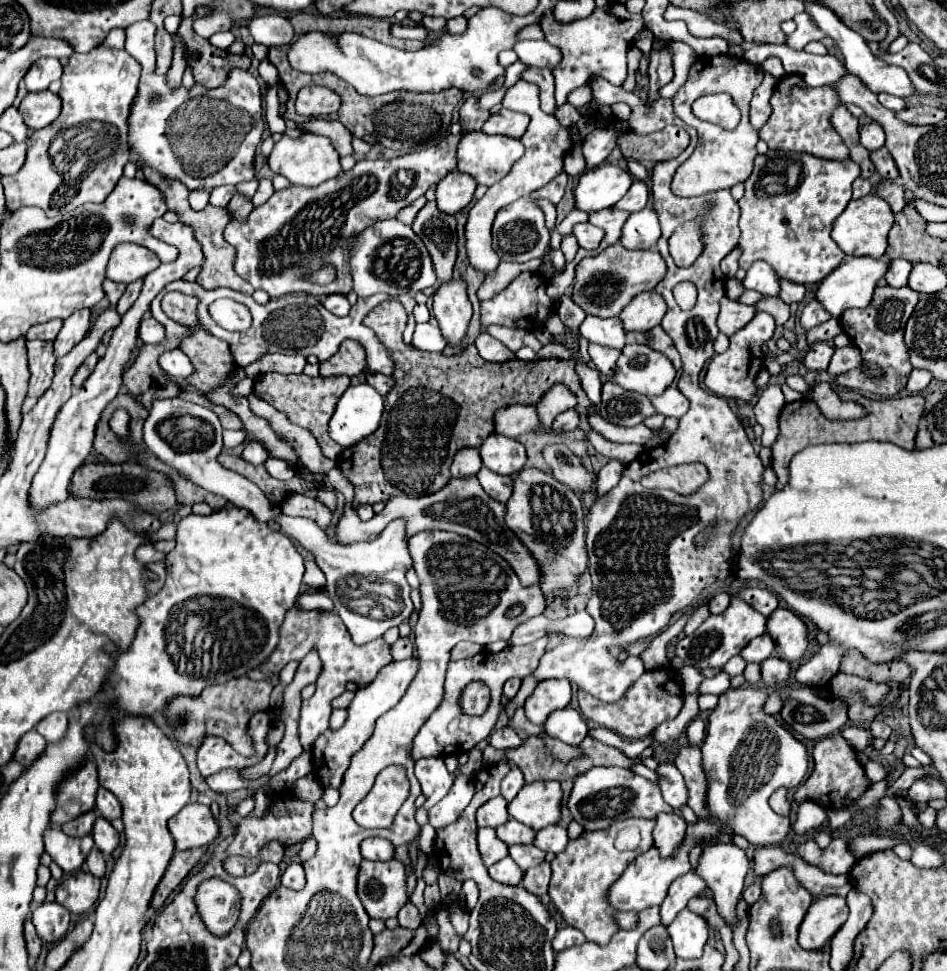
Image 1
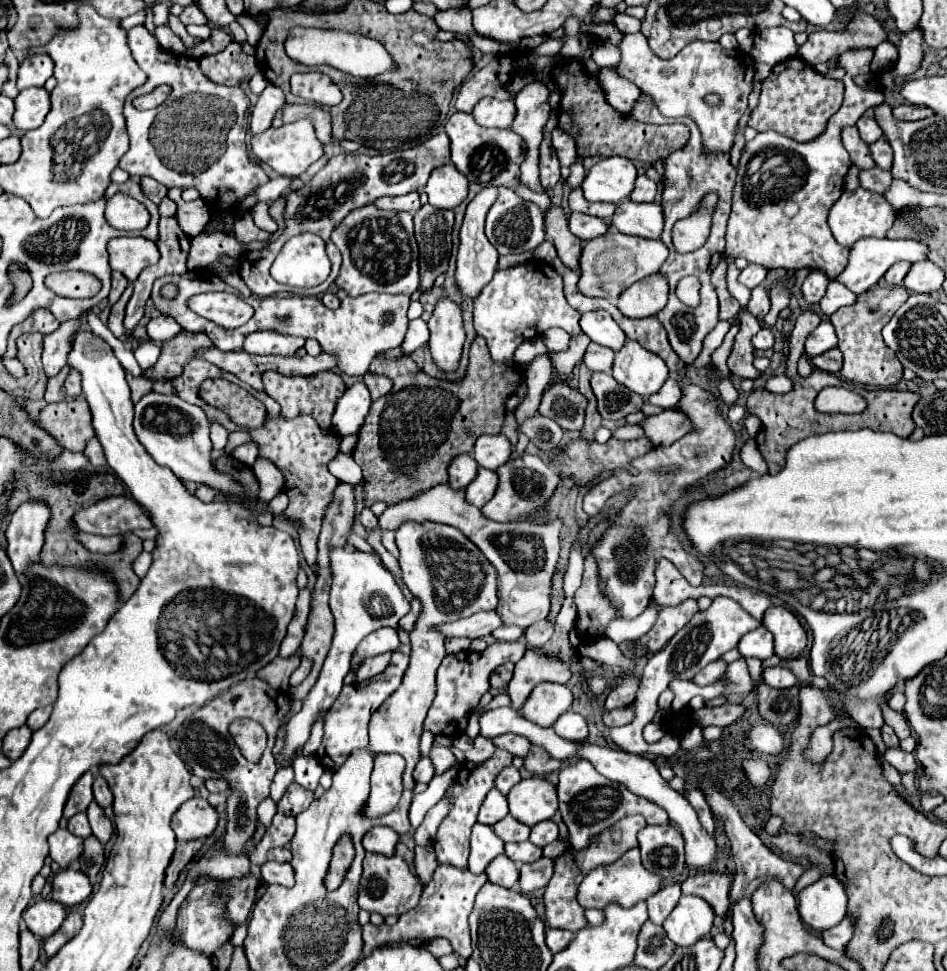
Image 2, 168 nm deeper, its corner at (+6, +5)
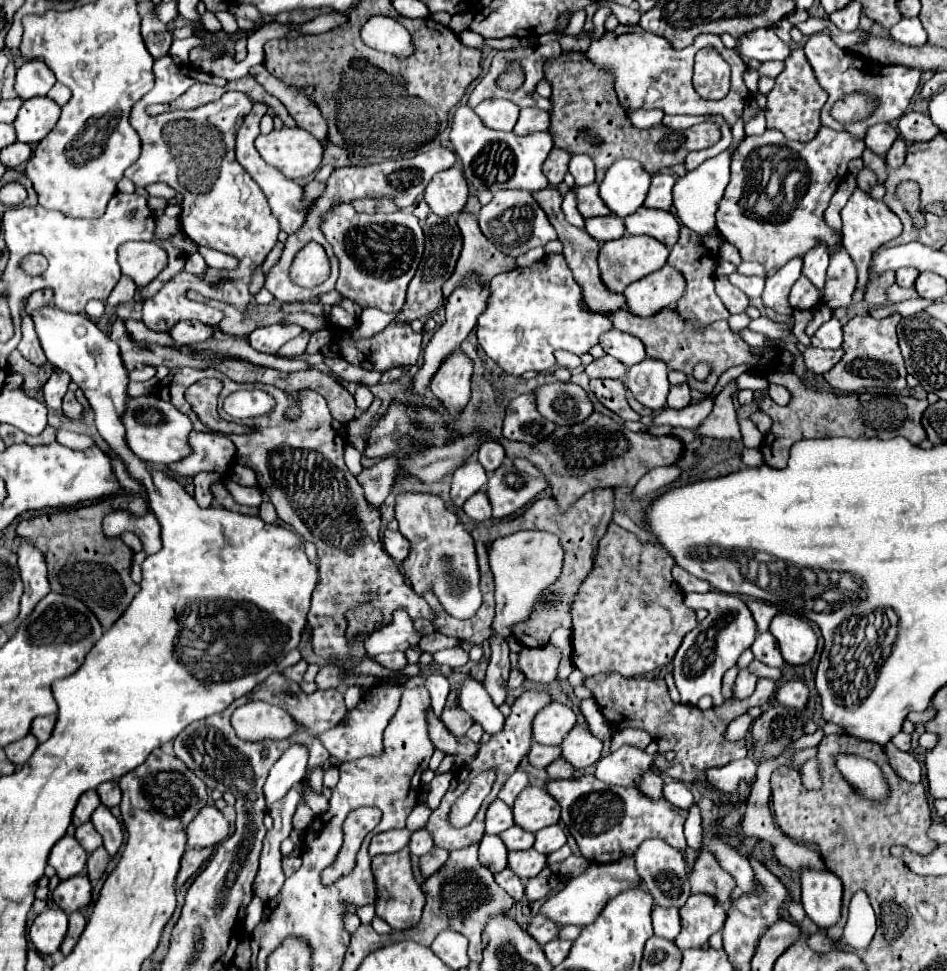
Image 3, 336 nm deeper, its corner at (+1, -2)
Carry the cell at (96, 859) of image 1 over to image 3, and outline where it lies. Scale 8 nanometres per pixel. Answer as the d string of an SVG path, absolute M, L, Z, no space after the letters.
M104 847L96 849L96 851L88 857L88 865L86 865L86 873L88 873L88 877L100 877L100 875L106 871L108 861L110 861L108 851L106 851Z

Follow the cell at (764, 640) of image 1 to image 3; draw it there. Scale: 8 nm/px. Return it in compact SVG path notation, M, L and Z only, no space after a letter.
M768 631L756 635L756 641L752 643L752 651L754 651L754 657L758 661L762 661L770 667L782 667L784 665L784 659L780 655L776 639Z

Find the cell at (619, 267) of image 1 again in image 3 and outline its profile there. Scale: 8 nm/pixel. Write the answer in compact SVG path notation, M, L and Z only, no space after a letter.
M624 235L620 239L606 241L602 245L600 257L598 257L602 281L606 285L610 285L610 289L614 289L616 293L622 293L630 283L642 279L648 273L658 271L668 261L668 253L670 253L670 249L666 245L662 245L660 241L656 241L654 237L648 237L648 235Z

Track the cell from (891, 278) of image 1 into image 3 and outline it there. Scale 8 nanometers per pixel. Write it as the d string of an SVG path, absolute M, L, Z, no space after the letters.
M902 267L896 271L896 283L900 287L912 287L916 277L918 277L918 269L912 269L912 267Z

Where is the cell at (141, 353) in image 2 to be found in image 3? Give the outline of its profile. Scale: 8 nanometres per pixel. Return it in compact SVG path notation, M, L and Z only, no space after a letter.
M142 367L142 369L130 371L130 373L128 373L128 379L130 379L130 381L148 381L148 379L154 377L154 373L156 373L154 367Z

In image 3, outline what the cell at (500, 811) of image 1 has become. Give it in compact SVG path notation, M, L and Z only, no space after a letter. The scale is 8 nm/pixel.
M500 799L490 803L490 807L486 811L486 833L488 835L500 835L502 831L506 831L512 825L514 825L512 809L506 803L502 803Z

